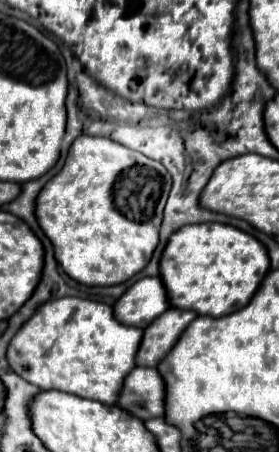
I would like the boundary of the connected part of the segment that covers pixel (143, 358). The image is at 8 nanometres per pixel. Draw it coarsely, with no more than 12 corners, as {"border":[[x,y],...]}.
{"border":[[168,309],[144,329],[136,363],[156,367],[172,349],[192,311]]}

